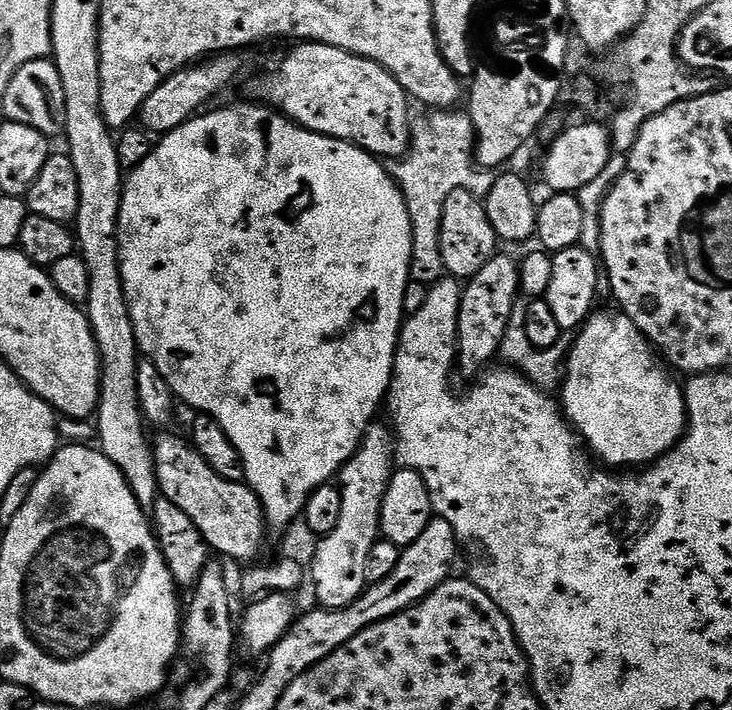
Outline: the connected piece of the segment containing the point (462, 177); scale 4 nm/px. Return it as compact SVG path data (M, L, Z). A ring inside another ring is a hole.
M434 110L425 115L425 111L409 117L409 150L404 157L387 160L384 168L399 187L406 204L411 222L411 268L408 271L409 279L415 284L433 285L444 274L441 251L438 250L438 234L441 232L442 206L446 198L456 189L466 189L467 192L481 198L488 196L489 190L494 186L497 173L493 169L477 168L472 155L475 147L475 132L472 120L464 110Z

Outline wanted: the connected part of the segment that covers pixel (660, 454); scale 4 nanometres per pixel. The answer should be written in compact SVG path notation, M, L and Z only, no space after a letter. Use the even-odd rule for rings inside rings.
M598 310L592 313L575 333L575 340L563 369L558 400L562 405L564 419L572 425L577 437L586 445L587 451L597 461L600 459L604 463L601 465L612 470L640 470L662 459L684 437L688 427L684 388L676 385L671 375L673 376L673 373L665 367L648 339L627 315L619 310Z

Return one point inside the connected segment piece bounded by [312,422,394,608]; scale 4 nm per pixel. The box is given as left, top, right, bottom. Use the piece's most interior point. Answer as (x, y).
(339, 565)

